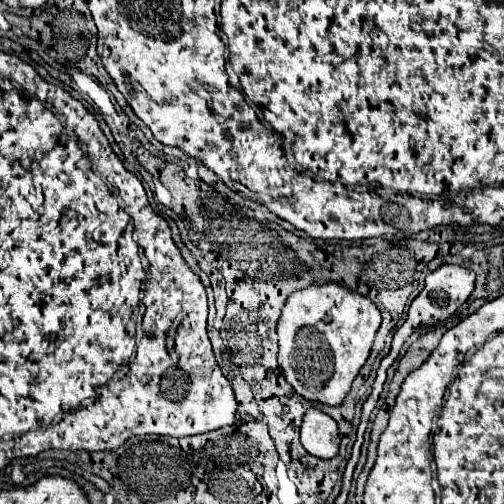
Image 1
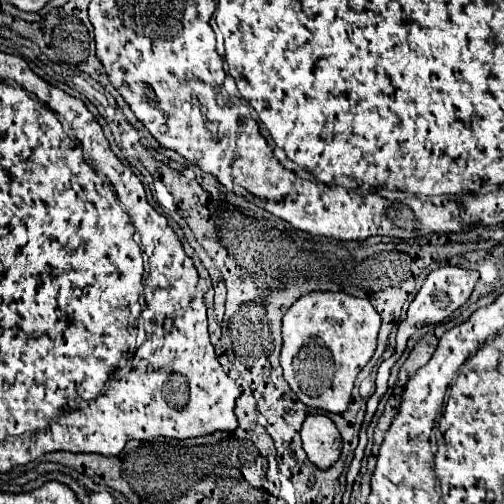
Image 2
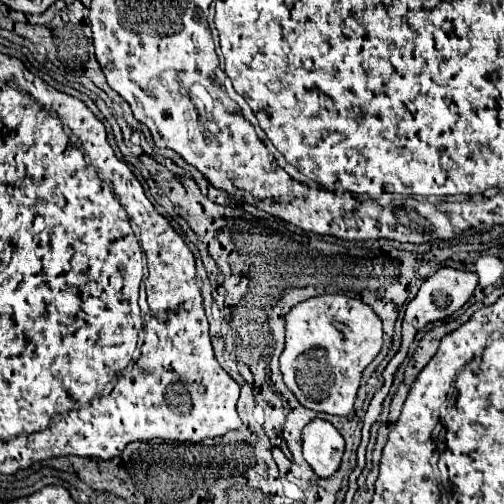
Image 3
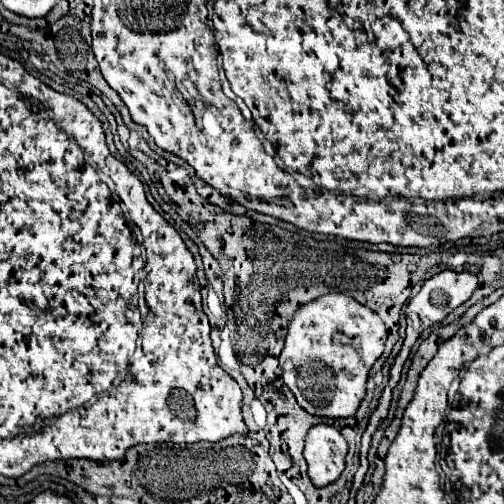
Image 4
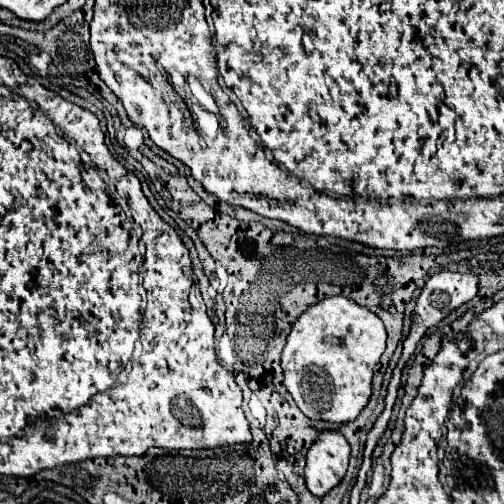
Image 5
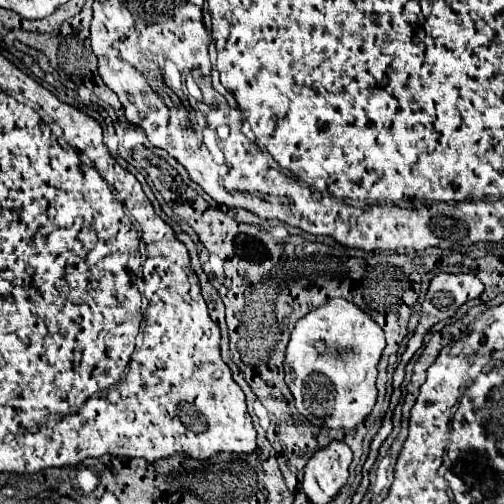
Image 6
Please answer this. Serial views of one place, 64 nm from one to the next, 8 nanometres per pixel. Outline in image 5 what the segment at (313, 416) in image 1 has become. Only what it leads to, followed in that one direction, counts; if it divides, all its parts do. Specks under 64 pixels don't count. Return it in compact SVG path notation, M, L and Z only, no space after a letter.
M322 430L306 452L306 486L312 494L324 496L346 474L350 456L348 440L334 430Z

